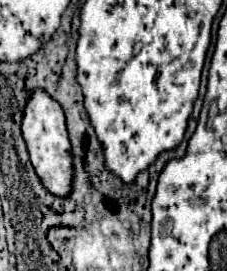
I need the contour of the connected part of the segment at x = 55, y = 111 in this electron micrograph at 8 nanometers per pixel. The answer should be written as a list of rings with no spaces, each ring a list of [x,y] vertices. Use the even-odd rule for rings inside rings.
[[[33,89],[25,111],[21,119],[21,131],[23,139],[27,143],[27,151],[31,157],[31,163],[41,179],[41,183],[53,193],[53,195],[67,195],[71,189],[71,177],[73,177],[73,163],[71,163],[71,145],[65,129],[65,115],[61,105],[45,91],[45,89]]]

